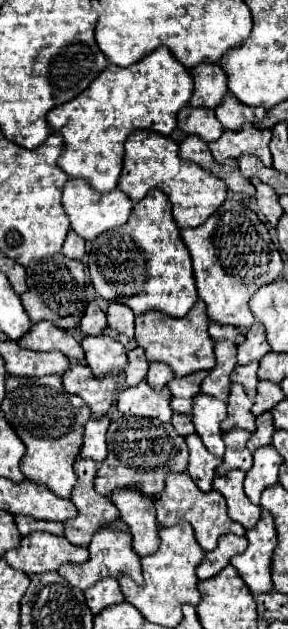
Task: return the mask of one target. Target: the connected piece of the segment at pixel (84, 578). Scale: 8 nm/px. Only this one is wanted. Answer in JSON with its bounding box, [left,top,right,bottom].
[57,520,141,590]

